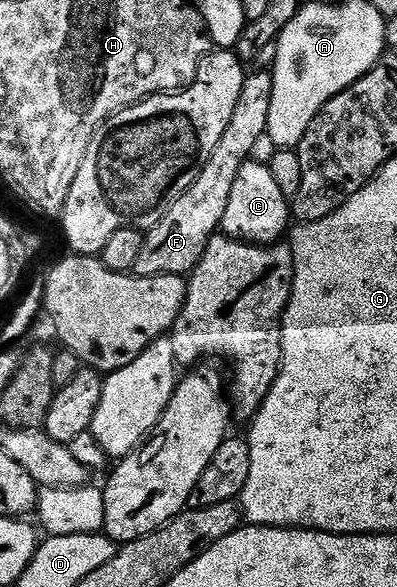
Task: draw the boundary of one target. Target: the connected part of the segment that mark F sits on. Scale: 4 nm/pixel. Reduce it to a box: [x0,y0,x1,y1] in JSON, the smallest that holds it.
[132,69,273,276]

